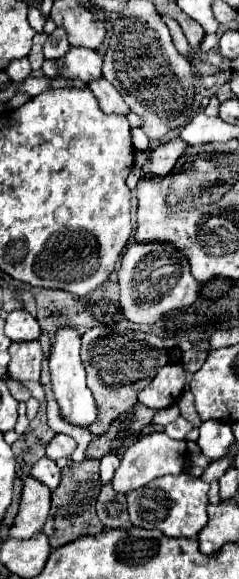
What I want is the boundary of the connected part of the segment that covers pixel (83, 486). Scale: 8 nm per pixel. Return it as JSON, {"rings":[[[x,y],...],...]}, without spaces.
{"rings":[[[83,460],[83,462],[69,462],[63,470],[61,470],[61,484],[53,490],[51,494],[51,514],[43,526],[43,532],[49,538],[51,548],[59,548],[79,536],[87,536],[87,534],[99,534],[105,526],[101,524],[101,520],[95,514],[95,502],[97,502],[97,494],[101,488],[101,480],[99,480],[99,460]]]}

